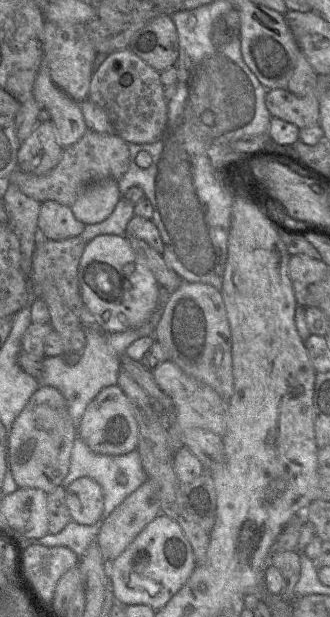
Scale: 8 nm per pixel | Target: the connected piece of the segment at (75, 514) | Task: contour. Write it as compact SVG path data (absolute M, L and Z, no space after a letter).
M91 477L77 478L66 487L66 504L71 521L92 525L102 520L102 488Z

